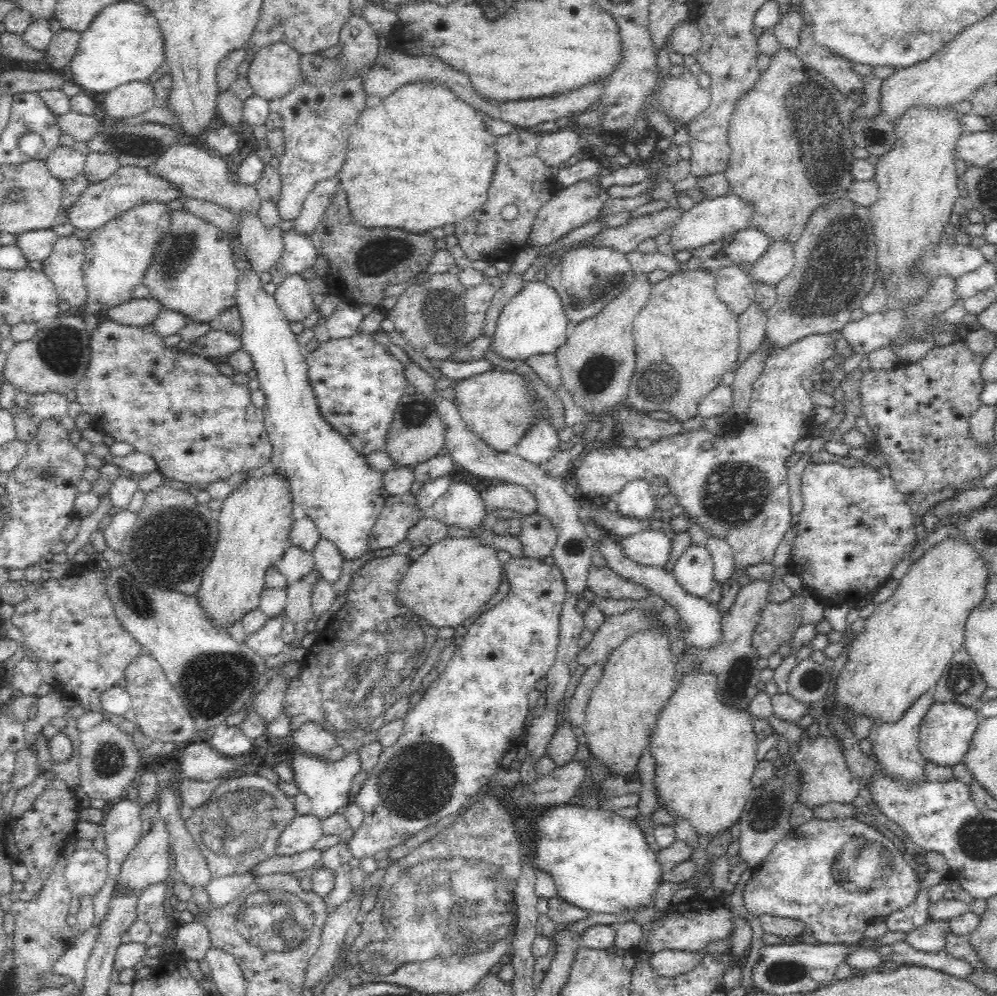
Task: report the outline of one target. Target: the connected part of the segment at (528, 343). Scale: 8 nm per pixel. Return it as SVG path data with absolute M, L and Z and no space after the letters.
M544 280L524 282L517 295L502 308L491 337L490 348L505 359L522 361L529 356L556 353L568 338L567 324L568 317L556 290Z

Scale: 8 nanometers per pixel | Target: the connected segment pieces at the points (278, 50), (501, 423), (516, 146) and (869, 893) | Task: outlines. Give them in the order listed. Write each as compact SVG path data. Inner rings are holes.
M285 42L260 48L246 74L253 94L270 101L290 92L300 79L300 56Z
M494 368L490 372L482 372L482 374L456 381L456 386L452 387L455 393L454 404L458 408L462 421L466 424L466 429L478 436L490 449L498 452L513 451L523 435L526 435L526 432L533 426L532 422L543 417L549 418L549 410L542 398L539 398L535 390L529 390L530 381L515 372L502 372Z
M515 127L506 135L495 136L496 167L491 178L488 198L468 218L455 224L455 236L464 254L471 261L511 261L525 247L526 239L540 210L554 196L558 186L555 170L548 167L536 153L540 134L534 130ZM514 204L518 209L513 220L502 217L504 206Z
M852 816L852 818L834 818L833 820L814 817L812 820L790 830L784 838L780 838L770 855L754 868L752 878L746 884L746 888L744 888L743 901L746 909L755 917L760 916L760 914L770 914L771 916L801 921L806 925L808 931L812 933L812 936L822 944L856 943L864 938L864 929L869 924L875 920L888 917L892 912L897 912L902 910L902 908L906 908L906 906L910 906L917 897L918 892L920 892L919 880L917 880L915 870L904 860L903 852L890 839L884 837L872 826L858 821L856 816Z

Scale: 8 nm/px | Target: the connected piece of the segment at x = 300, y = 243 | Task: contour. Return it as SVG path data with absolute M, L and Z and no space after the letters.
M295 228L283 232L284 248L279 260L282 275L296 274L313 266L319 255L310 237Z

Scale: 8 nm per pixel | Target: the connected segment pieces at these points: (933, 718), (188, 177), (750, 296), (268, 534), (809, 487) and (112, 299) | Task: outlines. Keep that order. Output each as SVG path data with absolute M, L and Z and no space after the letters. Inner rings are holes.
M934 702L919 728L919 750L922 756L942 766L952 767L962 762L981 718L974 706L967 707L954 702Z
M181 142L166 148L156 159L156 162L146 167L145 170L148 170L149 174L176 185L180 189L180 194L184 196L217 204L231 210L235 215L252 214L260 208L261 198L256 187L242 184L240 181L234 182L227 162L218 153L196 144Z
M732 263L724 266L714 275L716 294L736 316L742 314L755 301L753 280L743 264Z
M268 468L268 473L261 478L246 477L246 480L227 496L221 511L216 513L219 537L196 596L200 601L200 607L204 607L204 613L212 619L212 623L218 629L224 627L227 630L228 624L241 620L247 612L259 606L260 595L265 588L265 572L269 566L281 560L288 547L287 541L294 522L291 517L293 497L290 492L288 481L283 475Z
M868 459L861 462L859 469L846 468L841 462L807 464L801 470L801 495L804 506L787 570L800 575L805 589L816 591L821 599L844 602L846 598L864 598L886 583L892 569L908 557L916 545L914 516L903 493L897 490L891 476L881 475L877 465Z
M142 201L89 232L88 237L83 240L83 281L88 301L101 304L102 310L105 310L133 299L132 290L136 285L141 285L158 242L170 228L171 212L168 203Z

